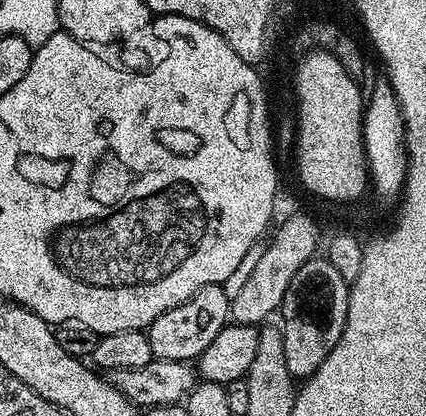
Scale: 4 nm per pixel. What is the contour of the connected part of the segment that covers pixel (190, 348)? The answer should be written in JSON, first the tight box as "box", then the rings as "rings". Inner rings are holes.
{"box":[146,285,230,363],"rings":[[[223,285],[207,286],[190,300],[162,312],[160,318],[155,318],[149,326],[146,327],[146,333],[150,340],[153,359],[174,360],[175,362],[191,363],[199,359],[206,348],[210,348],[210,340],[218,336],[218,332],[230,322],[230,294],[224,291]]]}

